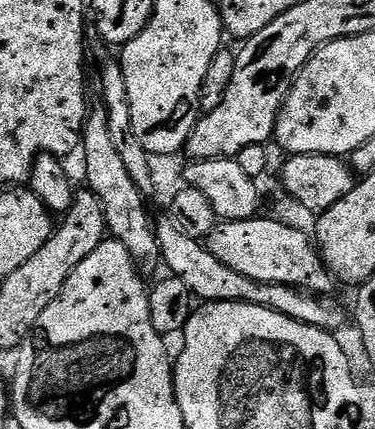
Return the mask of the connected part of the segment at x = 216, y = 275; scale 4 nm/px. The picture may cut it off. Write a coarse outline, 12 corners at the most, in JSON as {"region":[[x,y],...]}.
{"region":[[169,216],[155,222],[165,268],[193,298],[245,301],[337,331],[344,313],[290,285],[246,279]]}

